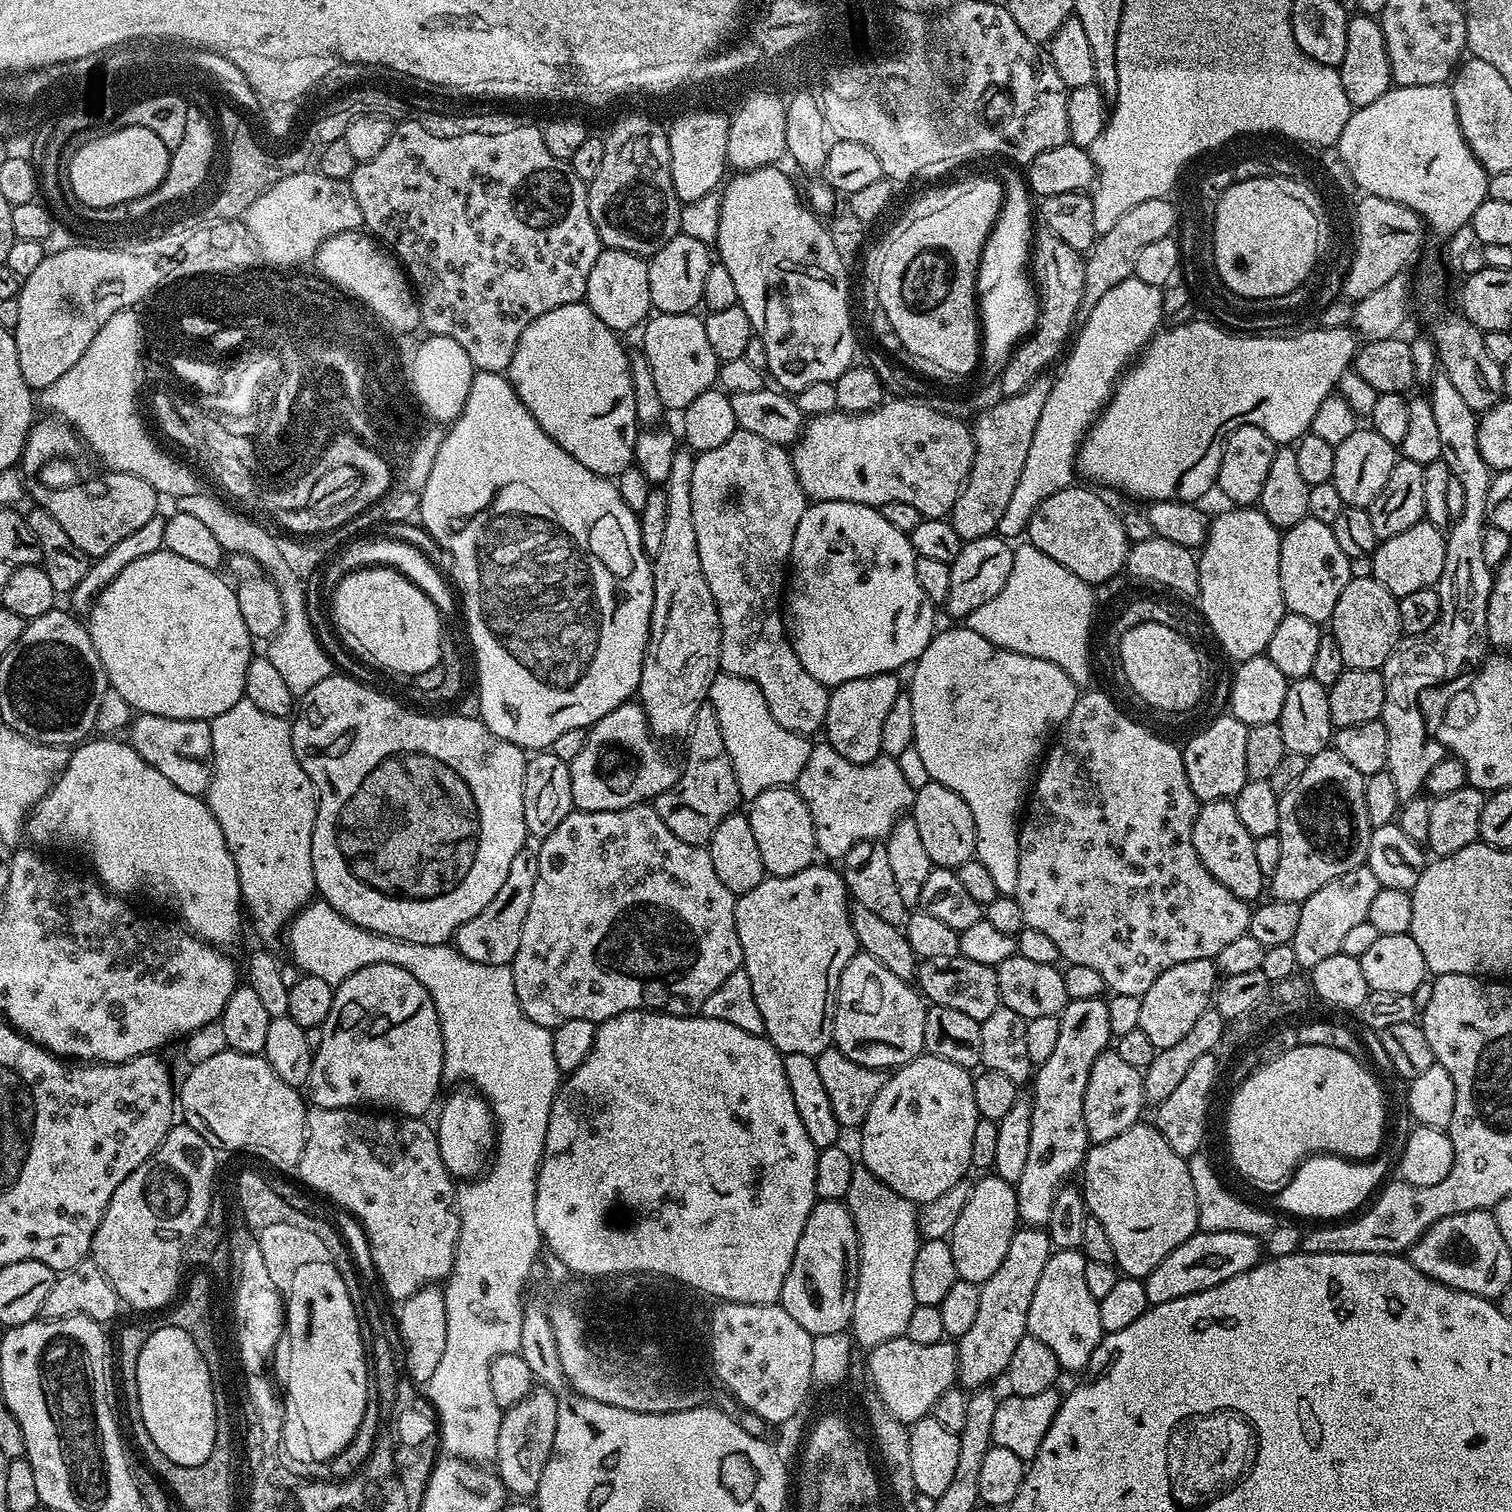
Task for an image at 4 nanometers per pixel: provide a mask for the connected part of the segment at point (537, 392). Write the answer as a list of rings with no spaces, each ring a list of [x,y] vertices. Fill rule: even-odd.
[[[587,303],[558,306],[558,310],[550,310],[546,314],[542,314],[542,318],[534,318],[534,322],[530,322],[530,326],[526,326],[526,330],[522,330],[522,338],[518,338],[514,358],[506,373],[508,379],[512,382],[512,388],[518,394],[518,398],[524,403],[526,410],[530,410],[530,414],[538,422],[541,430],[554,442],[558,442],[558,446],[562,446],[562,450],[566,450],[566,454],[570,454],[570,458],[578,458],[578,462],[582,462],[582,466],[586,466],[586,470],[594,470],[594,474],[609,478],[620,476],[622,470],[633,467],[632,455],[634,454],[634,442],[638,431],[636,411],[634,410],[632,365],[629,353],[624,353],[620,340],[621,337],[613,332],[610,326],[606,326],[606,322],[602,322],[602,318],[598,318],[598,314],[594,314],[594,310],[590,310]]]

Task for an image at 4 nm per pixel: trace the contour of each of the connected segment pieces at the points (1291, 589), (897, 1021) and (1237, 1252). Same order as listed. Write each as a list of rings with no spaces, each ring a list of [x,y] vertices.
[[[1307,516],[1302,522],[1298,522],[1298,526],[1287,529],[1280,538],[1280,585],[1285,609],[1294,614],[1302,614],[1302,618],[1310,618],[1318,625],[1331,621],[1342,590],[1346,590],[1346,586],[1352,581],[1350,564],[1350,557],[1334,539],[1332,525]]]
[[[857,951],[855,956],[846,962],[840,975],[838,990],[834,1001],[832,1017],[832,1044],[850,1062],[858,1062],[858,1066],[895,1070],[902,1064],[908,1064],[924,1052],[922,1030],[926,1030],[926,1004],[921,993],[909,981],[898,978],[898,974],[890,974],[878,958]]]
[[[1197,1231],[1182,1246],[1178,1246],[1166,1256],[1146,1276],[1144,1289],[1149,1305],[1173,1301],[1174,1298],[1198,1293],[1210,1286],[1216,1286],[1227,1278],[1254,1267],[1262,1258],[1256,1248],[1262,1244],[1257,1236],[1242,1232],[1201,1232]]]

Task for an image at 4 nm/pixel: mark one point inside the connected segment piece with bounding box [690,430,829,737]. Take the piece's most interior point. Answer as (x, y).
(747, 501)

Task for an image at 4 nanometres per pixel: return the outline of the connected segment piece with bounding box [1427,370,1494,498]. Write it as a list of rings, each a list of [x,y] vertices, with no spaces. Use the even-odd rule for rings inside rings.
[[[1442,370],[1437,371],[1436,375],[1432,377],[1427,398],[1434,410],[1434,427],[1438,430],[1439,440],[1442,441],[1440,459],[1444,460],[1446,466],[1449,467],[1450,476],[1458,479],[1467,498],[1474,498],[1474,496],[1483,498],[1486,494],[1490,494],[1490,482],[1494,471],[1490,465],[1486,464],[1486,460],[1482,458],[1482,453],[1478,448],[1480,424],[1478,413],[1463,400],[1462,394],[1458,394],[1454,382],[1450,382],[1450,378]]]

